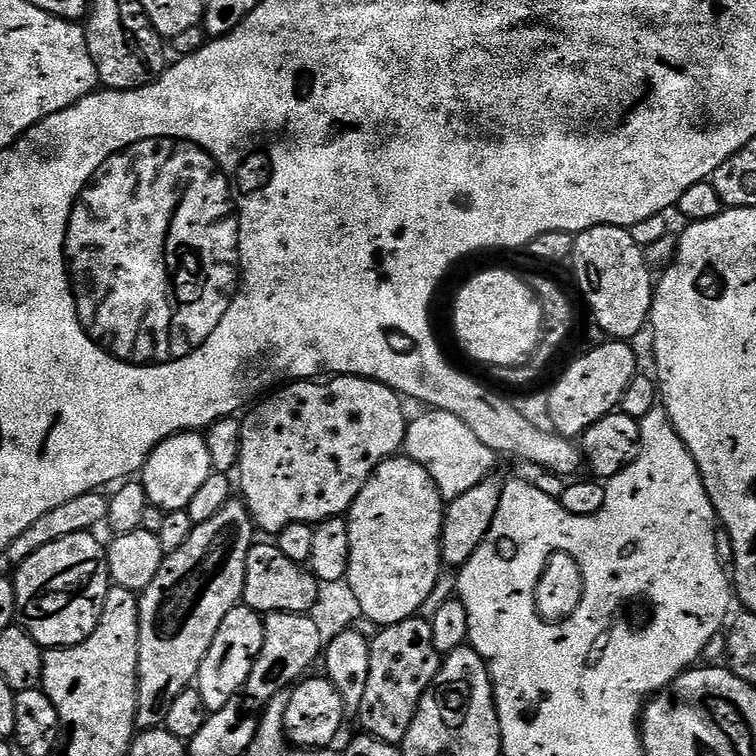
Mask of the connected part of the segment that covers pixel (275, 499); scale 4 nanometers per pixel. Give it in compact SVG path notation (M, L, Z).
M332 376L323 382L316 378L297 380L295 382L285 383L279 390L265 395L263 399L251 409L253 412L250 413L248 417L243 417L243 419L240 420L241 440L238 473L240 472L241 493L239 492L239 495L248 508L248 513L252 515L253 525L255 525L259 531L261 528L264 532L279 534L283 528L291 524L311 524L315 526L322 520L343 517L345 513L347 513L348 507L354 502L354 498L358 498L362 486L366 486L370 474L376 467L378 467L383 460L391 460L393 456L401 451L404 443L404 432L408 428L408 420L406 419L406 415L404 416L403 403L405 404L405 401L402 399L400 393L395 392L390 386L386 386L377 380L367 380L361 376Z

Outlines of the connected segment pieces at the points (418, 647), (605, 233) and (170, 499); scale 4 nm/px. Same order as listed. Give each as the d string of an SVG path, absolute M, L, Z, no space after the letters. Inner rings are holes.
M421 618L385 624L370 640L370 678L358 719L365 733L388 744L403 745L406 730L418 710L418 702L440 672L442 654L434 646L431 623Z
M603 224L601 228L591 228L579 233L572 245L570 265L576 275L576 284L585 292L584 300L596 319L596 324L604 332L609 332L609 337L631 341L631 336L636 336L640 331L645 331L652 315L652 293L654 291L654 272L647 260L644 259L642 244L632 237L633 233L626 228L615 228Z
M199 431L175 432L149 454L142 469L142 483L149 504L158 506L165 512L183 512L194 494L198 493L213 473L205 437Z

